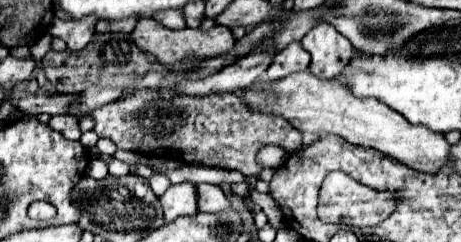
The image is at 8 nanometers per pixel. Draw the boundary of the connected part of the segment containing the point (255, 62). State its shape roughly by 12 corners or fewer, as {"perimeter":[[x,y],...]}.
{"perimeter":[[273,49],[253,51],[233,65],[175,85],[183,95],[237,93],[257,81]]}

